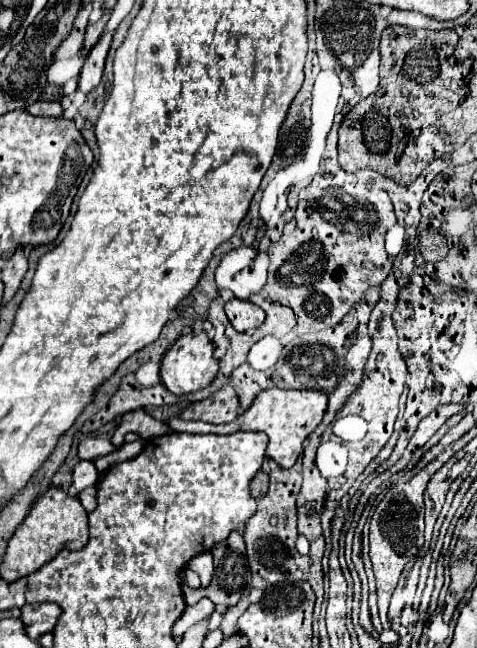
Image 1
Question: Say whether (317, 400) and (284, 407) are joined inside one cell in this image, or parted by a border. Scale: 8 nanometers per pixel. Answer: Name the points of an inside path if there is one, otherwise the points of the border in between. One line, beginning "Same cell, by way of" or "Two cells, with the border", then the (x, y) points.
Same cell, by way of (300, 406)

